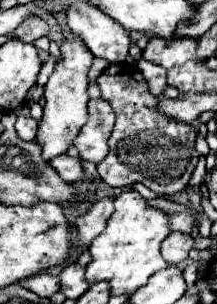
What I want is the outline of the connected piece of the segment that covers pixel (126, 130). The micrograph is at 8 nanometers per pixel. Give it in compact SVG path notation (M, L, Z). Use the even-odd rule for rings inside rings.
M130 63L108 65L98 77L102 97L110 101L116 113L116 125L108 139L108 157L96 165L98 175L110 187L128 189L134 183L150 187L158 195L172 195L184 191L190 183L192 171L198 163L198 153L194 149L196 129L182 121L172 121L156 109L156 97L150 93L140 69ZM116 155L130 155L130 161L116 159Z

